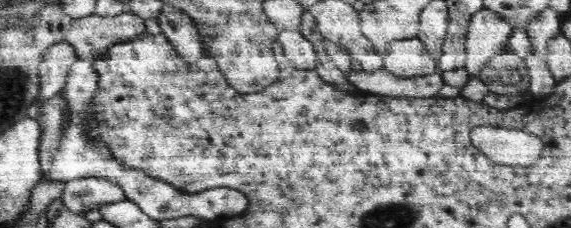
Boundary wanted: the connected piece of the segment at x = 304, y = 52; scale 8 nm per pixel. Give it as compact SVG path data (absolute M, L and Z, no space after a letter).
M279 30L278 33L278 41L291 64L301 70L314 70L317 60L312 42L300 30Z

